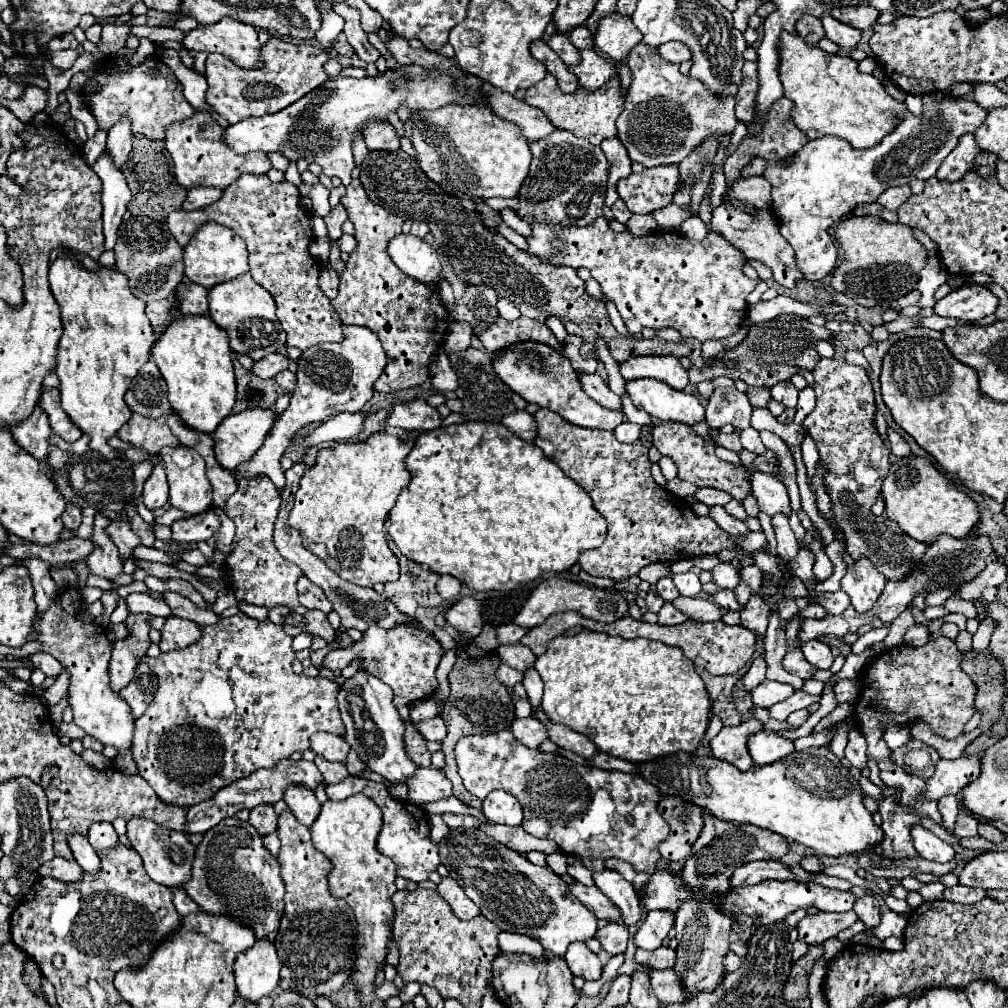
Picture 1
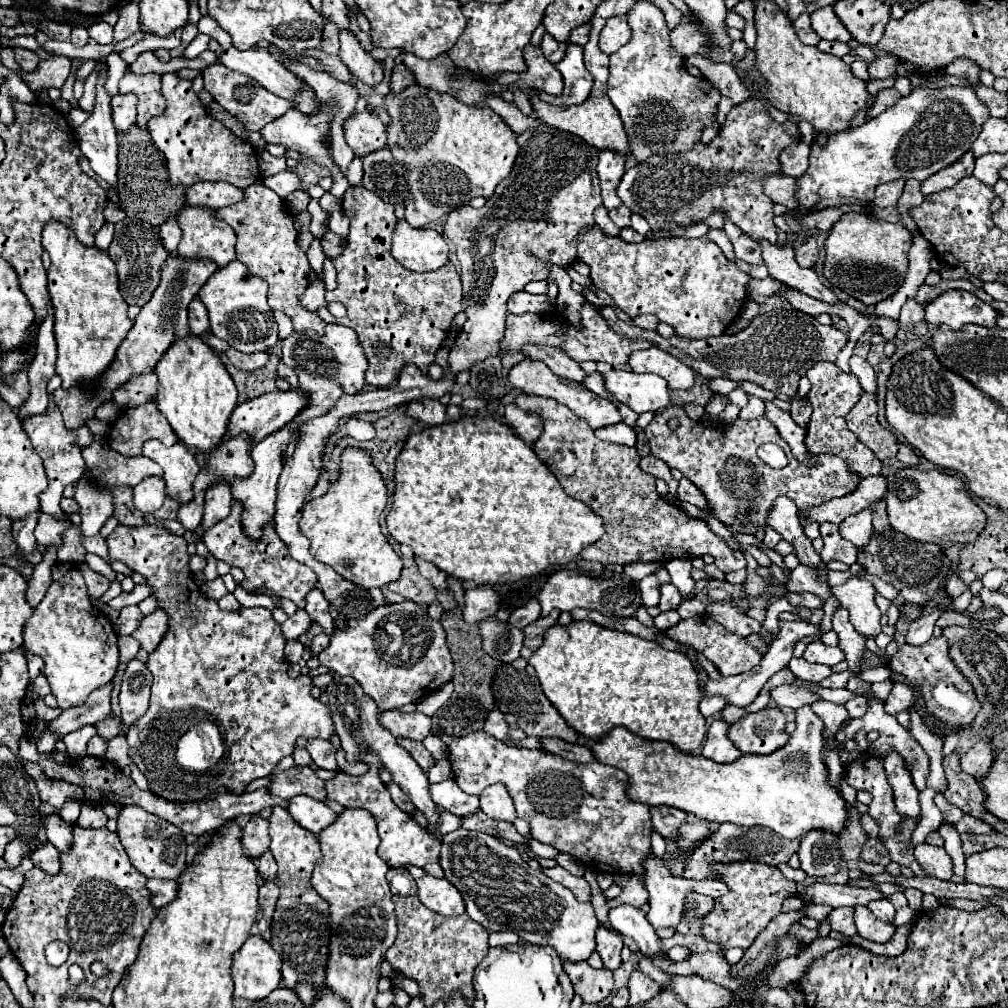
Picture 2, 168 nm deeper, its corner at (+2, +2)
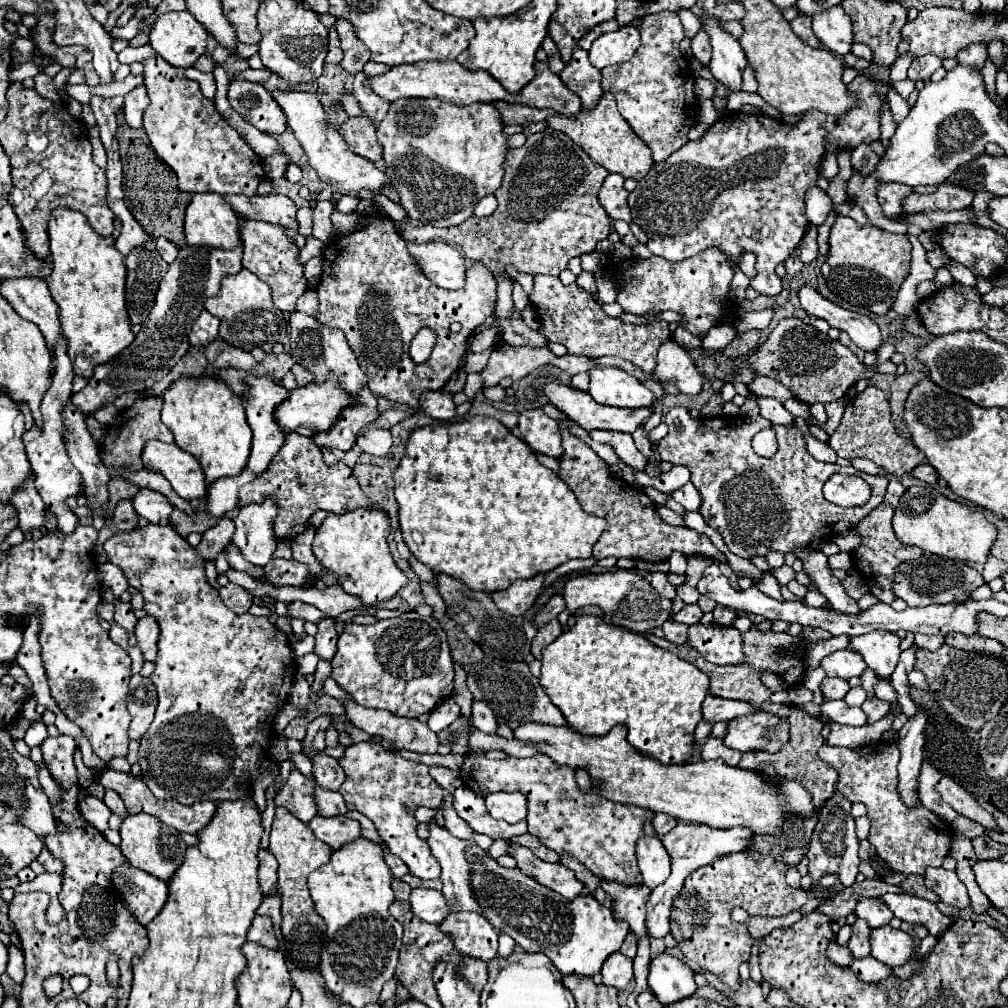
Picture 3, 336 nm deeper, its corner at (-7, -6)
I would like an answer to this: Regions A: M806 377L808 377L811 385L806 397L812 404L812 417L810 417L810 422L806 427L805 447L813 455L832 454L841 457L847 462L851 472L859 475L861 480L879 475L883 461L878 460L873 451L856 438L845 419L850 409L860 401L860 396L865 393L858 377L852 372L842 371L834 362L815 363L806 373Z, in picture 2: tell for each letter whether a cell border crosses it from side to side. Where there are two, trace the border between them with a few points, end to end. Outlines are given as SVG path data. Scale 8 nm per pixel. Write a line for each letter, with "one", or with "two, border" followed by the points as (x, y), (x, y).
A: one

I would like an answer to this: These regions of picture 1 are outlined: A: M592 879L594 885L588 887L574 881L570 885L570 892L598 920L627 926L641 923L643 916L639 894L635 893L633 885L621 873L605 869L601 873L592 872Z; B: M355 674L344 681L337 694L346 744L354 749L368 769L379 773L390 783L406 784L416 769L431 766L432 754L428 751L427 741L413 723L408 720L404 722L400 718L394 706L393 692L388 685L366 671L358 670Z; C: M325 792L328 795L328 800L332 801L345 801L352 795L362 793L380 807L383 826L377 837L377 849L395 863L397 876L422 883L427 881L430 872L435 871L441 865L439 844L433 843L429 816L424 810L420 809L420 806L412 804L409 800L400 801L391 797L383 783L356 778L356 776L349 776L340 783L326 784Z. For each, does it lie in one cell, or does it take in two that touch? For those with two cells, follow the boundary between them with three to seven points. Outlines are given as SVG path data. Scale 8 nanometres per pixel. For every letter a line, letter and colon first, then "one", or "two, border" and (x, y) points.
A: two, border (594, 886), (614, 905), (622, 922)
B: two, border (405, 722), (405, 750), (409, 758), (419, 767)
C: one

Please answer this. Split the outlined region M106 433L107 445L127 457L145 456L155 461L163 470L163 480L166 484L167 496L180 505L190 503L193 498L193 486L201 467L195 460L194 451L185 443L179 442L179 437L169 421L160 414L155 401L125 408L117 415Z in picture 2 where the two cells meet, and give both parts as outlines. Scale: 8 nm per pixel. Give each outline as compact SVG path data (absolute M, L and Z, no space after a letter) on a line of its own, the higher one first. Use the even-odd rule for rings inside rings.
M155 401L121 410L109 430L107 445L127 457L143 456L143 445L150 439L159 439L165 447L179 443L178 435L160 414Z
M150 439L144 443L142 453L158 463L163 470L167 496L180 505L190 503L194 481L201 470L194 451L183 442L165 447L159 439Z

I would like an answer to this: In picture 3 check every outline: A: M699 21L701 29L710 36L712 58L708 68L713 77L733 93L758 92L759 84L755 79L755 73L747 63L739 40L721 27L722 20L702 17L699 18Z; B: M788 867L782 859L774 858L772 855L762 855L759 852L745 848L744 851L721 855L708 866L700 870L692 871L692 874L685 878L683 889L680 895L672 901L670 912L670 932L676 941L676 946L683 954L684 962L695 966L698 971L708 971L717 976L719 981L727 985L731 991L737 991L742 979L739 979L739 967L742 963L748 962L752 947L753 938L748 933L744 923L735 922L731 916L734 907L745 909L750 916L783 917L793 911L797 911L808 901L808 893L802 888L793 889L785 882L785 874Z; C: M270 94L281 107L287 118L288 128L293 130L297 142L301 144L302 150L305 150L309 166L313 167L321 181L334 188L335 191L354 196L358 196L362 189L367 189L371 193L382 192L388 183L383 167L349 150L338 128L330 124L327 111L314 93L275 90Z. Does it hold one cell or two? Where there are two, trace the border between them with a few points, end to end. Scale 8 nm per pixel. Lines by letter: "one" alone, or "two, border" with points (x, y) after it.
A: two, border (747, 63), (742, 71), (743, 90)
B: one
C: one

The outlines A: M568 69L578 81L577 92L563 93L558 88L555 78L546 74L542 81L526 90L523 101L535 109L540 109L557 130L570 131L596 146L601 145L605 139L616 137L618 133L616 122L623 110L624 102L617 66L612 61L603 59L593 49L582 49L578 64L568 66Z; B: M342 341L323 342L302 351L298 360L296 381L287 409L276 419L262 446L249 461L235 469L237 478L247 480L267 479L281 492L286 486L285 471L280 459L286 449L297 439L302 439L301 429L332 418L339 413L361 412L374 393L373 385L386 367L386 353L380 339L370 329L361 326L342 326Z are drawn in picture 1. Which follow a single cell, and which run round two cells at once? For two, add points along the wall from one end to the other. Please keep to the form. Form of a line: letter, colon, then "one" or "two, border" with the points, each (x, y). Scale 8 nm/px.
A: two, border (616, 70), (600, 88), (589, 92), (578, 91)
B: one

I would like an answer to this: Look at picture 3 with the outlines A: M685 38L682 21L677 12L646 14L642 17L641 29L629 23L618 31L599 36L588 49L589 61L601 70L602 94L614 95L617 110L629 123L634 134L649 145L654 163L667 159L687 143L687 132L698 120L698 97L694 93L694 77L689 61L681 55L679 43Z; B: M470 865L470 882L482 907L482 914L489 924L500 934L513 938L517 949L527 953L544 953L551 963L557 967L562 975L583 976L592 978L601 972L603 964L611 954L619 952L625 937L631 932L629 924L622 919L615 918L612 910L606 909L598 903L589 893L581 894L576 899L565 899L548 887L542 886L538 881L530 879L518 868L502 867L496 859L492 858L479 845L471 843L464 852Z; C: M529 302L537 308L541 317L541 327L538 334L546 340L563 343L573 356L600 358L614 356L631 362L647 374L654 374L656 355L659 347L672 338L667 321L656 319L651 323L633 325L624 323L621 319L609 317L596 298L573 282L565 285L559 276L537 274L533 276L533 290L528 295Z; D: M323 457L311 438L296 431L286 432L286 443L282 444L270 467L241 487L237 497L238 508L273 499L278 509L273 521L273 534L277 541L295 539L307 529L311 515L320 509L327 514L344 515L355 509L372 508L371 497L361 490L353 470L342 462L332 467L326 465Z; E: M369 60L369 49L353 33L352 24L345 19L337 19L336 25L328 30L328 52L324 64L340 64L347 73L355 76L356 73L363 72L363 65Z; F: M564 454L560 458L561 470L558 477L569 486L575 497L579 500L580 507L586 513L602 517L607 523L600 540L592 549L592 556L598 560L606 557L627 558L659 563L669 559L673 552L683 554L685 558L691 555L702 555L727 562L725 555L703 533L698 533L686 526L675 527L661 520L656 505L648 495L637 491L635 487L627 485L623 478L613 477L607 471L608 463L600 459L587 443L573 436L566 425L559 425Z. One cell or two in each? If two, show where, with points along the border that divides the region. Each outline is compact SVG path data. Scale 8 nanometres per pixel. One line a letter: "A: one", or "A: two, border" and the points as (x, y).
A: two, border (640, 30), (640, 44), (635, 53), (627, 60), (608, 64), (601, 70)
B: one
C: one
D: one
E: two, border (334, 27), (338, 36), (339, 46), (342, 50), (340, 63)
F: one

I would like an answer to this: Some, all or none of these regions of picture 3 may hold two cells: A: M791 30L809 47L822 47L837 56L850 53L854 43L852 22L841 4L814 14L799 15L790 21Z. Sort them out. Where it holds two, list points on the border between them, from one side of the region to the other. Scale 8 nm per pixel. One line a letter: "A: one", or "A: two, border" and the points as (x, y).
A: two, border (811, 16), (812, 33), (821, 46)

